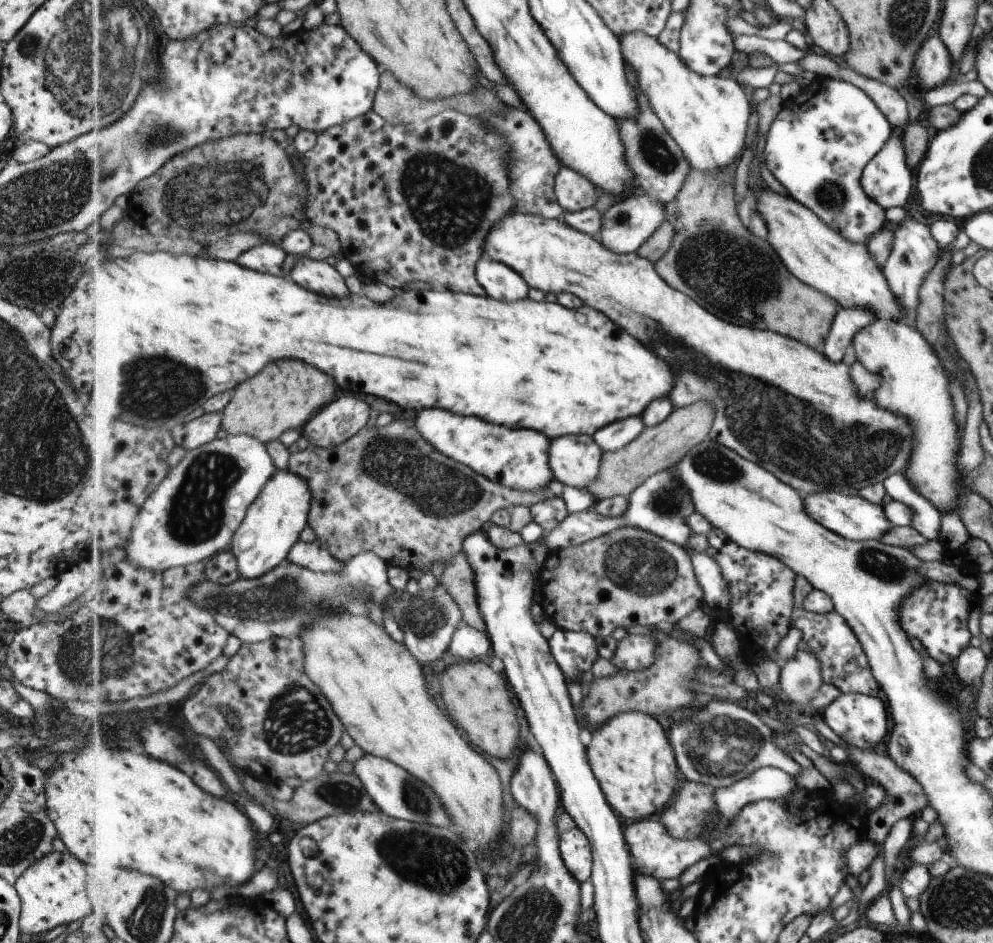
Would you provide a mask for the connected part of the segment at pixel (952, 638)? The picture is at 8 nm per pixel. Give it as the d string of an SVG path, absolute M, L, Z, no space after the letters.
M927 581L914 588L898 608L903 632L917 638L925 653L941 665L953 663L954 658L967 646L971 633L968 629L969 594L967 589L953 583Z

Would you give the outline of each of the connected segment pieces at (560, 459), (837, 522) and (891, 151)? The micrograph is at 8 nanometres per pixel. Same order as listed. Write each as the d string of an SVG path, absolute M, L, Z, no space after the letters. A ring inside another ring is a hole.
M567 435L552 439L550 465L563 485L587 489L600 475L603 450L589 435Z
M837 491L812 492L802 497L806 512L818 521L823 528L838 533L839 536L854 541L875 540L890 530L890 521L886 519L885 509L863 500L858 494L848 495Z
M903 128L893 129L878 154L866 164L862 171L861 185L866 195L884 209L905 206L911 192L911 172L903 146Z

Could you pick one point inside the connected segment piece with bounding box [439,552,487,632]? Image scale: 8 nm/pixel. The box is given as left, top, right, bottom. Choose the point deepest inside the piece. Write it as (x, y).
(459, 577)

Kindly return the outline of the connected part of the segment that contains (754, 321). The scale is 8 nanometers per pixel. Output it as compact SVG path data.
M733 167L715 172L697 169L690 172L677 198L679 215L673 220L676 233L672 247L655 263L656 268L659 268L663 280L667 280L673 288L689 294L693 300L699 300L699 304L711 308L711 312L715 312L717 316L723 316L725 320L731 320L735 324L771 328L773 332L783 332L783 336L791 336L795 340L801 340L803 344L809 344L815 350L820 350L839 312L839 304L835 299L803 284L803 281L793 276L786 265L779 262L771 246L747 230L735 200L734 176Z

